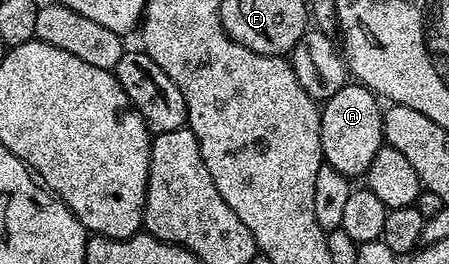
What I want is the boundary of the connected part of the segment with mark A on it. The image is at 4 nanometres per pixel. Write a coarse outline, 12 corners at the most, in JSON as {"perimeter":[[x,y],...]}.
{"perimeter":[[360,82],[320,105],[321,154],[364,177],[383,147],[382,105]]}

